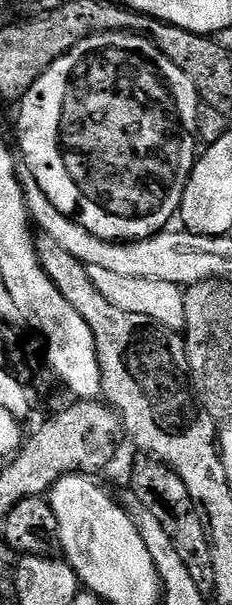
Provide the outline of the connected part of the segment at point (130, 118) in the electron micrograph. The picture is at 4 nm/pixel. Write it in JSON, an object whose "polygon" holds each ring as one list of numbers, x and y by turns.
{"polygon":[[99,32,92,36,83,38,79,41,73,49,69,52,63,54,62,57,58,58,53,65,50,66,45,73,35,82,26,94,19,101,19,107,21,109,17,112,17,144,16,147,19,149,20,159,23,161,25,159,25,164,27,167,28,175,35,178,35,182,39,186,39,190,43,190,43,194,47,194,47,198,51,202,51,206,55,206,55,210,59,210,68,216,70,220,74,220,79,226,83,226,83,230,87,230,91,234,95,234,95,238,100,240,112,240,114,242,128,242,130,240,146,240,148,236,154,236,156,232,164,232,170,227,169,219,176,217,178,215,179,209,181,207,181,199,183,198,183,190,187,186,189,181,189,175,193,173,194,163,199,155,199,144,195,139,197,131,195,130,195,114,197,113,197,106,199,103,199,97,195,86,191,82,191,78,187,78,187,74,183,70,179,70,179,66,175,66,175,62,171,62,168,58,160,52,156,46,153,45,151,40,143,38,142,36,137,36,133,32]]}

